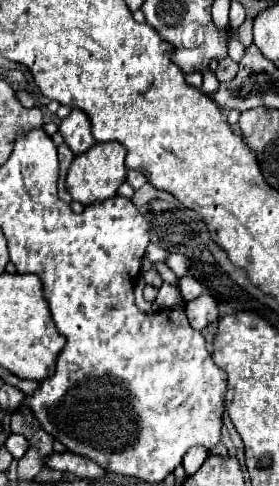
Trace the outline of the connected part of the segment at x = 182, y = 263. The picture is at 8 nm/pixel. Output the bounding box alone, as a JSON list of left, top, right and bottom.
[164,254,188,276]

